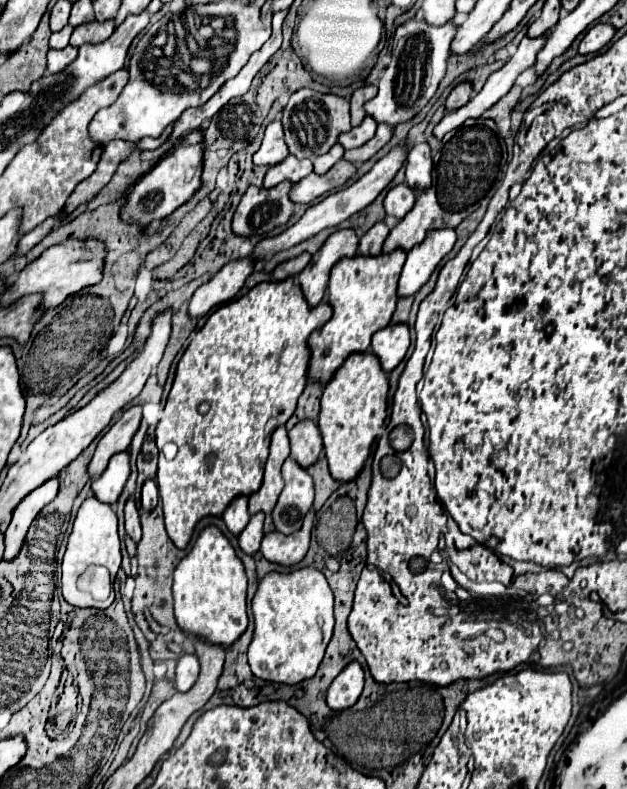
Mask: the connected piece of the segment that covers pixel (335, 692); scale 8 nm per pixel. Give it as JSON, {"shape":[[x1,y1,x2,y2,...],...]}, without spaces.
{"shape":[[354,659,332,681,332,685,328,689,328,705,334,711,340,711,340,709,354,705,362,693,362,687,364,687,364,669]]}

